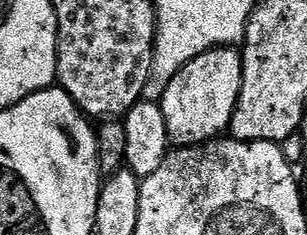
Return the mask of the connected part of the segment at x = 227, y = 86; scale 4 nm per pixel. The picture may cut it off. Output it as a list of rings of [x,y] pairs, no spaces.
[[[232,47],[213,48],[185,64],[168,84],[159,101],[170,145],[189,147],[220,137],[233,117],[241,84],[240,53]]]

